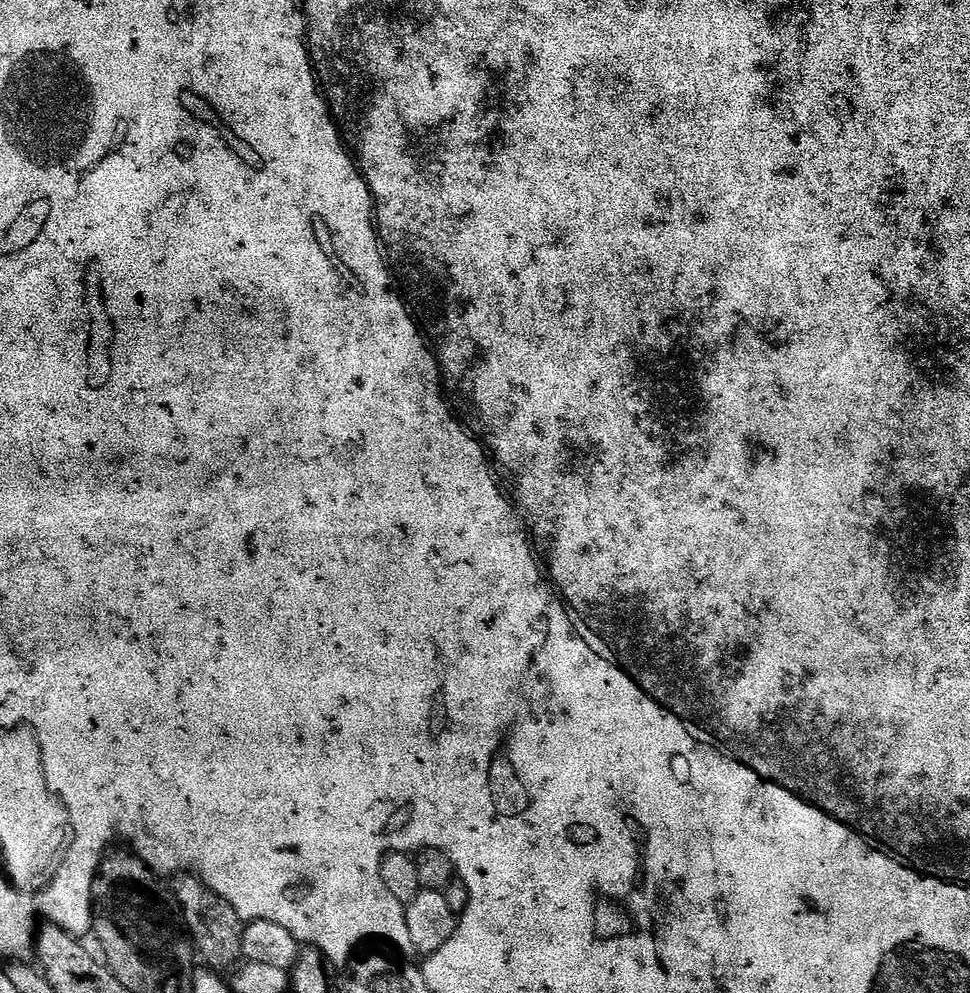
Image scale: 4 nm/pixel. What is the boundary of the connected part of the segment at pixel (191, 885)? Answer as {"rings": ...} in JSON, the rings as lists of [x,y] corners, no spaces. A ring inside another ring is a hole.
{"rings":[[[195,874],[177,875],[174,883],[176,883],[176,900],[180,903],[181,910],[184,911],[182,924],[199,959],[203,963],[205,960],[208,963],[205,965],[212,970],[235,969],[242,960],[240,935],[244,933],[244,924],[234,910],[234,906],[230,906],[230,902],[226,902],[218,894],[214,894]]]}

